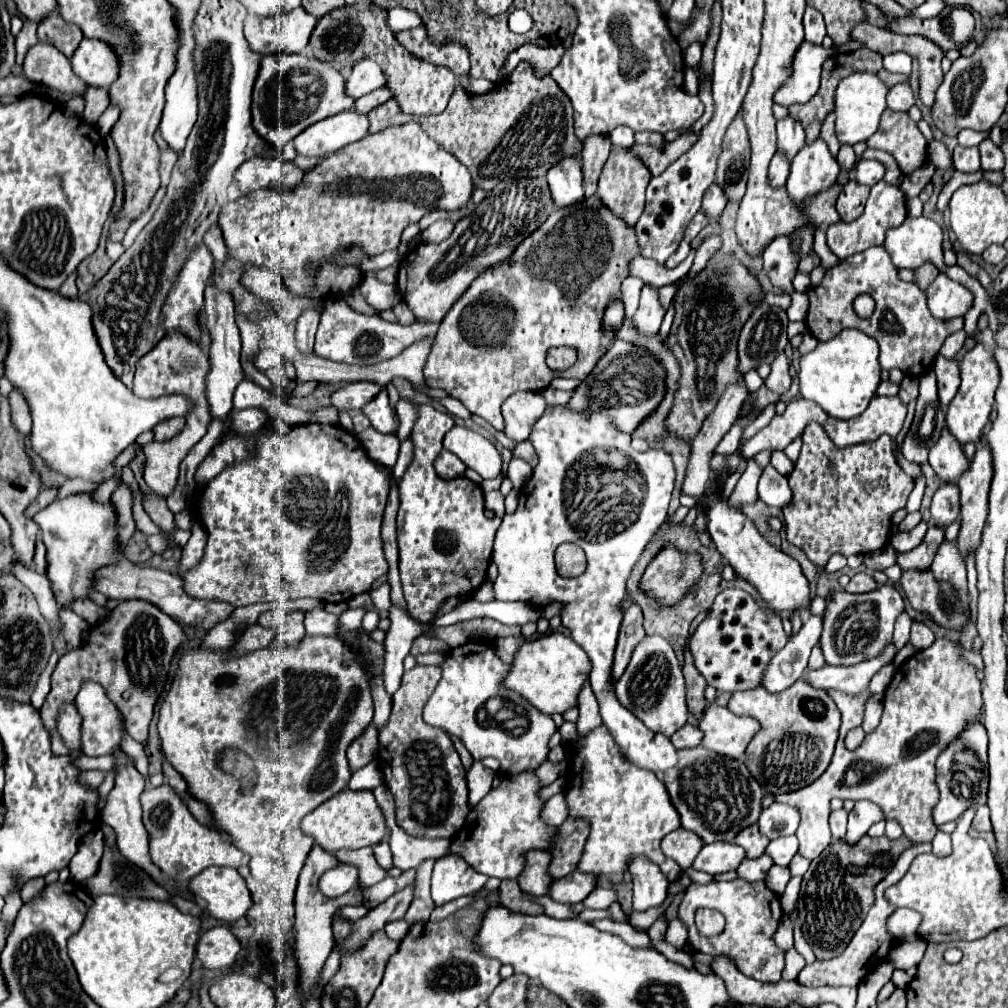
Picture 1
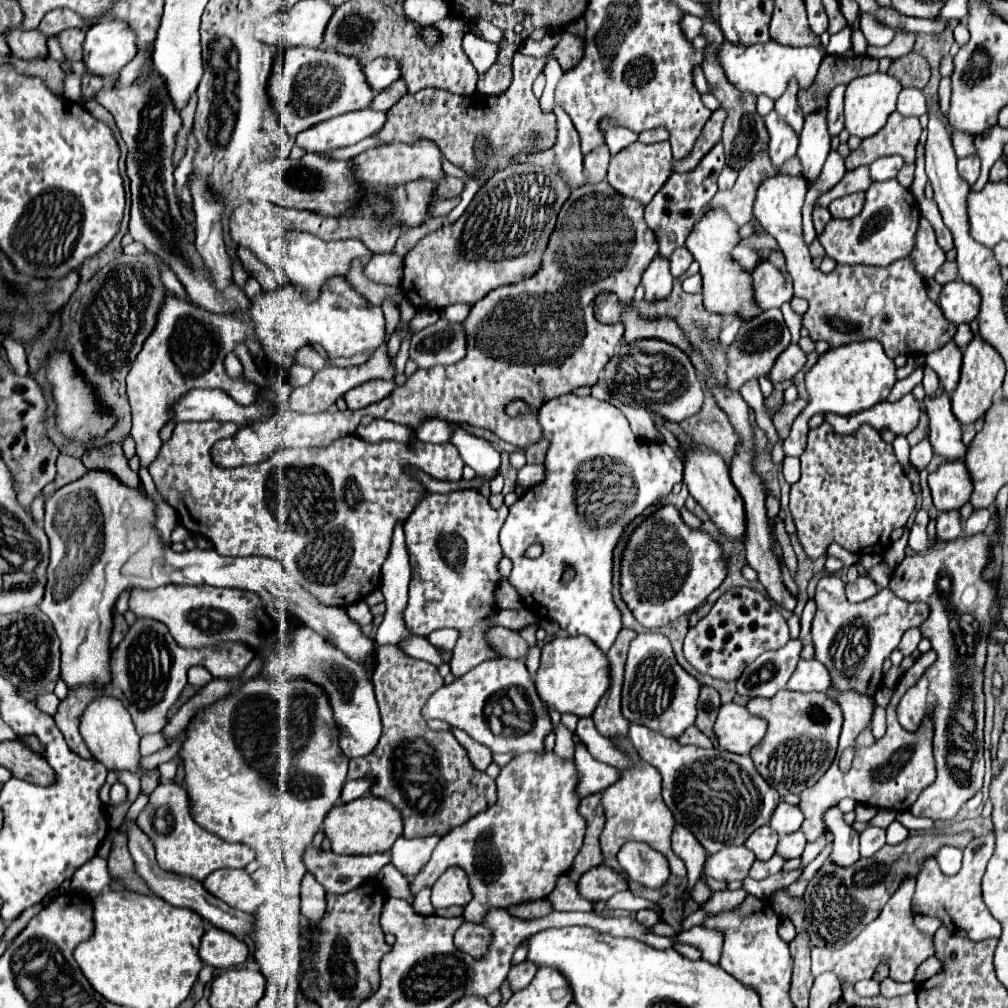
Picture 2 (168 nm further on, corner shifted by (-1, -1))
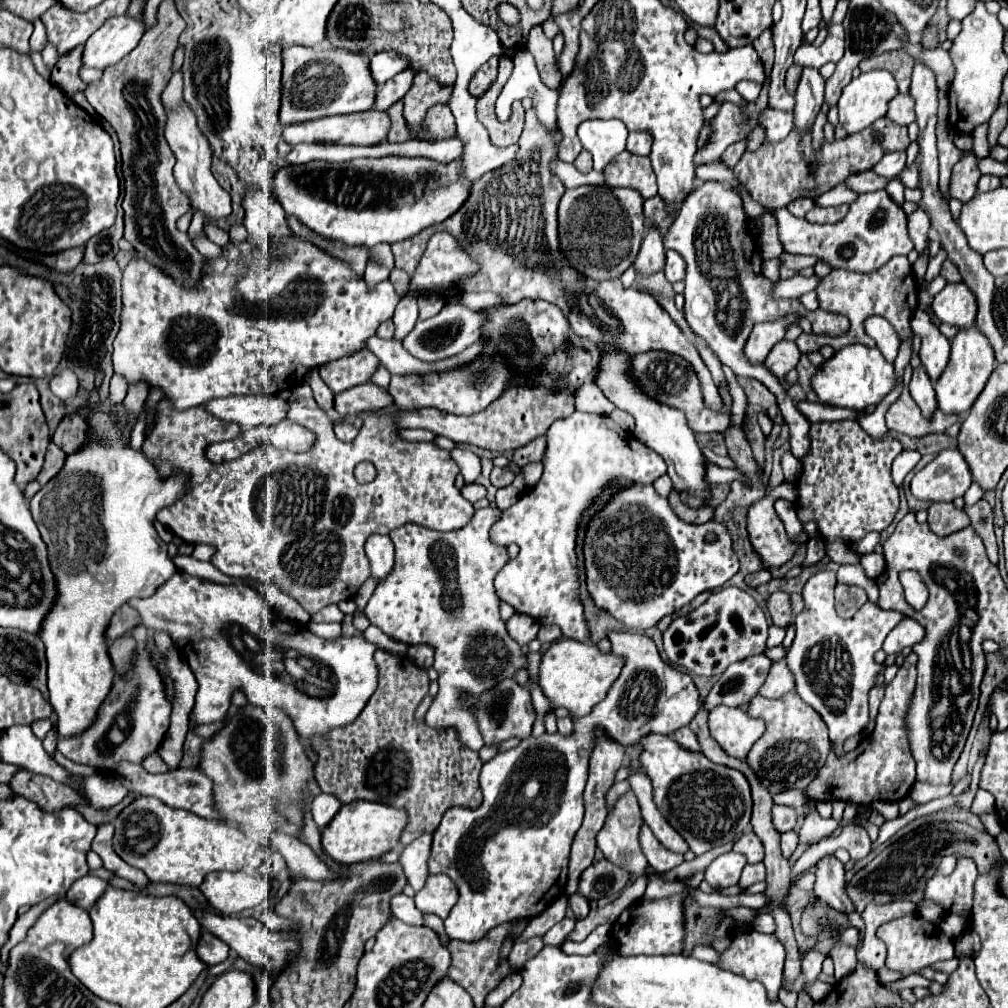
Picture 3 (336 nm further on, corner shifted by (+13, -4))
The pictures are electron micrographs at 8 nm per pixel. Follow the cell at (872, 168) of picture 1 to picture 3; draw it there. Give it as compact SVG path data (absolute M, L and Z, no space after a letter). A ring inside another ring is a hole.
M893 152L893 154L887 154L883 160L879 160L879 164L873 166L873 172L885 178L893 178L901 174L903 168L905 168L905 152Z

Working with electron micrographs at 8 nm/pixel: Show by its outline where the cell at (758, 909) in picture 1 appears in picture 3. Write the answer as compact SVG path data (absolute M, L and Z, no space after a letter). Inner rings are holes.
M757 930L747 932L733 932L731 944L725 952L719 952L717 966L721 970L735 972L739 976L745 976L747 980L757 980L765 986L769 1000L777 1000L777 994L781 990L781 978L783 978L783 960L785 960L785 948L773 934L761 934Z

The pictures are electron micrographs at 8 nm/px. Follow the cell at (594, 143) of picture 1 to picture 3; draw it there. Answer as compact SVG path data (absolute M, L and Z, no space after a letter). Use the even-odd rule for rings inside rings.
M581 152L577 158L575 158L575 162L573 162L573 166L579 170L579 172L583 172L583 174L589 174L591 170L593 170L593 160L589 160L589 152Z

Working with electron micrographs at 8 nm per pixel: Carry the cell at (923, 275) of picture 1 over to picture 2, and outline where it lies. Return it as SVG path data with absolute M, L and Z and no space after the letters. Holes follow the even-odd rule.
M945 261L943 265L941 265L941 269L935 273L935 277L933 277L939 285L947 285L949 281L955 281L955 279L959 279L959 273L957 273L957 263L955 261Z

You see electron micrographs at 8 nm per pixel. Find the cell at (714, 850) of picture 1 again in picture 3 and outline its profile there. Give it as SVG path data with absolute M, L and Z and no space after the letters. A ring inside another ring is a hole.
M727 852L717 856L705 870L705 880L713 886L713 888L725 888L725 886L733 886L739 882L741 870L745 866L745 856L737 854L737 852Z

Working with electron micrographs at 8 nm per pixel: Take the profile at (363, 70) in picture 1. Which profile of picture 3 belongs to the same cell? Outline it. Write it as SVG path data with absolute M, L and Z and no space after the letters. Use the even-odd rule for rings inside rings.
M379 52L369 60L369 68L371 68L371 76L373 76L375 84L381 86L389 78L393 78L401 70L405 70L407 60L403 56L399 56L397 52Z

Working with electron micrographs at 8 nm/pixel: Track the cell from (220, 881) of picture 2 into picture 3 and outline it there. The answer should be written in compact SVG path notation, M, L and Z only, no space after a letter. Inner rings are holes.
M243 870L211 872L205 876L199 890L221 914L237 914L261 904L269 894L269 882L265 884L265 880L249 876Z

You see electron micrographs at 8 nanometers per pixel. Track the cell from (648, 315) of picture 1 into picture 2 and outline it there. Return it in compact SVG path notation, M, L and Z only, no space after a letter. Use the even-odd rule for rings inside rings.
M657 255L647 271L643 273L643 287L645 287L645 299L663 299L671 293L673 275L669 271L669 259Z

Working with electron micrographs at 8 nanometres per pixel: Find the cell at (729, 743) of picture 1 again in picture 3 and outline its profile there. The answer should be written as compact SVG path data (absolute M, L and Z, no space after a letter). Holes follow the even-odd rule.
M721 704L709 712L709 732L729 756L745 758L753 742L765 732L765 724L747 716L741 708Z

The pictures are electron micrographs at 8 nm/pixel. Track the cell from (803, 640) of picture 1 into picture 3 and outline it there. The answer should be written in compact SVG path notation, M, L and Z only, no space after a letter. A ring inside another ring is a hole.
M757 654L745 658L743 662L731 664L709 692L705 700L705 708L711 710L717 704L725 704L725 706L747 704L755 694L759 694L759 688L767 680L771 664L773 662L765 654Z

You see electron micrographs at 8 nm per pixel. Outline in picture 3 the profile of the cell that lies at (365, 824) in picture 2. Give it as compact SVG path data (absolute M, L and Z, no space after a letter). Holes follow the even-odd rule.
M355 800L351 804L343 804L335 818L321 830L321 844L325 854L339 864L357 864L379 858L381 854L393 850L399 844L401 830L405 828L405 812L399 812L391 806L379 802Z

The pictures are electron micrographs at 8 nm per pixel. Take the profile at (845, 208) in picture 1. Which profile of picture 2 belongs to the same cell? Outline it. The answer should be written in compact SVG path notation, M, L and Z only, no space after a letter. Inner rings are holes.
M853 193L853 195L845 195L841 199L835 199L829 203L829 213L835 219L851 219L855 215L861 213L865 203L865 193Z

